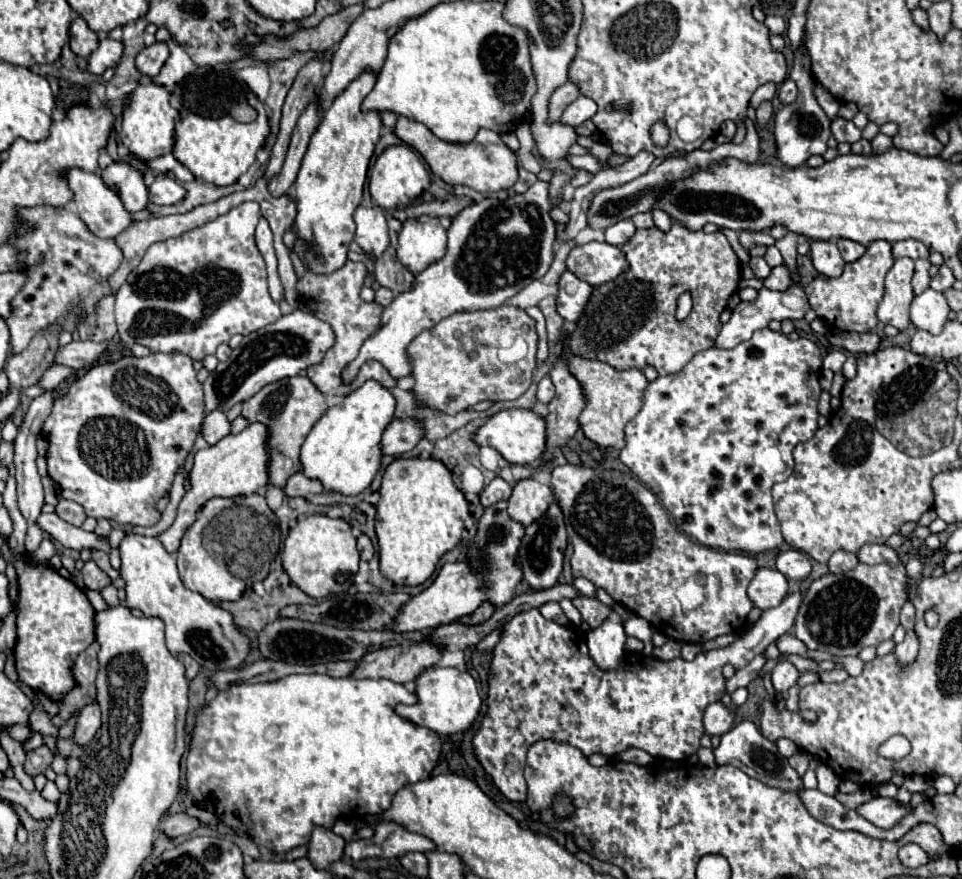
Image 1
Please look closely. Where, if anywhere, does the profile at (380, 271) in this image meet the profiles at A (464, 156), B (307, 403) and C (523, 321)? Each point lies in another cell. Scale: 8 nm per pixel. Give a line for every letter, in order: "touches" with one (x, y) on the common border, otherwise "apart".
A: apart
B: apart
C: apart

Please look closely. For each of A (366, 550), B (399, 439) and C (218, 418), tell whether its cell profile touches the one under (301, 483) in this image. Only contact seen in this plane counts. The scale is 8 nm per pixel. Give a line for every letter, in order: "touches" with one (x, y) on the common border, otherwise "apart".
A: apart
B: apart
C: apart

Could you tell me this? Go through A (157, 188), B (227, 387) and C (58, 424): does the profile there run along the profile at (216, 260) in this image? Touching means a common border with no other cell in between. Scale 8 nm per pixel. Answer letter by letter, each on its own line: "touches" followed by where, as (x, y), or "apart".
A: apart
B: touches (261, 327)
C: touches (173, 351)

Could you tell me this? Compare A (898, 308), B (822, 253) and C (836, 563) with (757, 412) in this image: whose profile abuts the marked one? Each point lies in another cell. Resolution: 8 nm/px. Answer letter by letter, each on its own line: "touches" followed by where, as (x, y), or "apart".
A: apart
B: apart
C: apart

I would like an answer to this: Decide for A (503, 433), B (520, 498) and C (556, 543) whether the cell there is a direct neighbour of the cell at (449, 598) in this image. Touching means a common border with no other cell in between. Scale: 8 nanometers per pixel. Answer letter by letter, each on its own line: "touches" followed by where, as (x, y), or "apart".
A: apart
B: touches (511, 517)
C: touches (517, 558)

